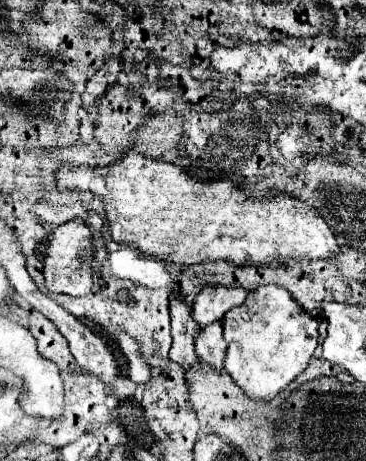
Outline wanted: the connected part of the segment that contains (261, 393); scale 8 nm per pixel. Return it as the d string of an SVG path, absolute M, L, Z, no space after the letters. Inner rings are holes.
M267 284L253 290L241 306L231 308L223 316L223 338L227 342L225 370L239 388L251 398L271 400L287 388L287 384L307 368L315 348L319 320L309 316L279 284Z

